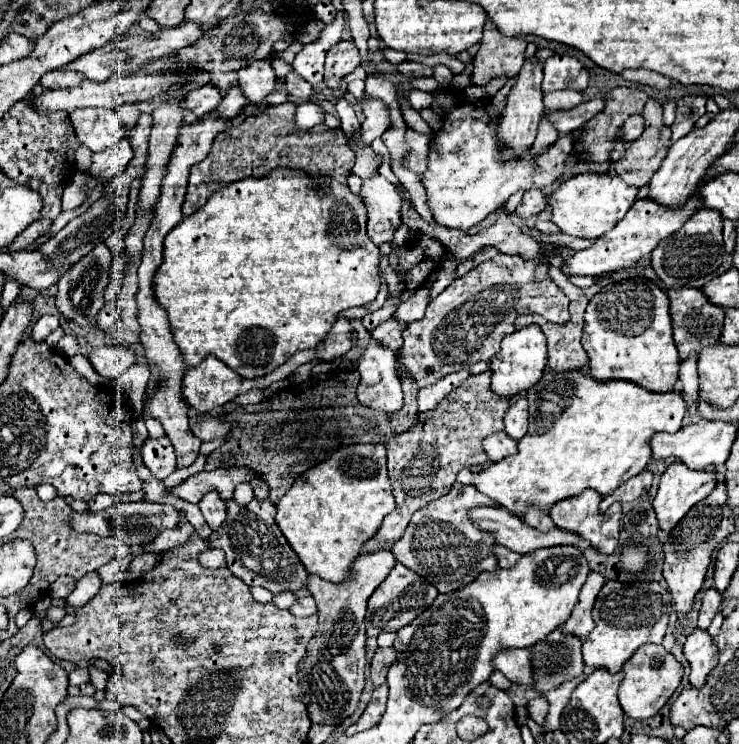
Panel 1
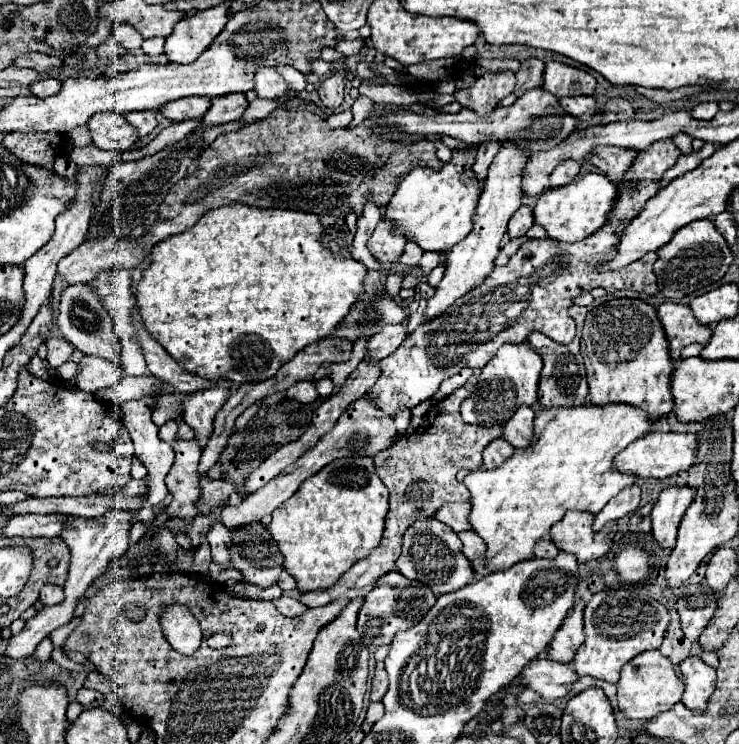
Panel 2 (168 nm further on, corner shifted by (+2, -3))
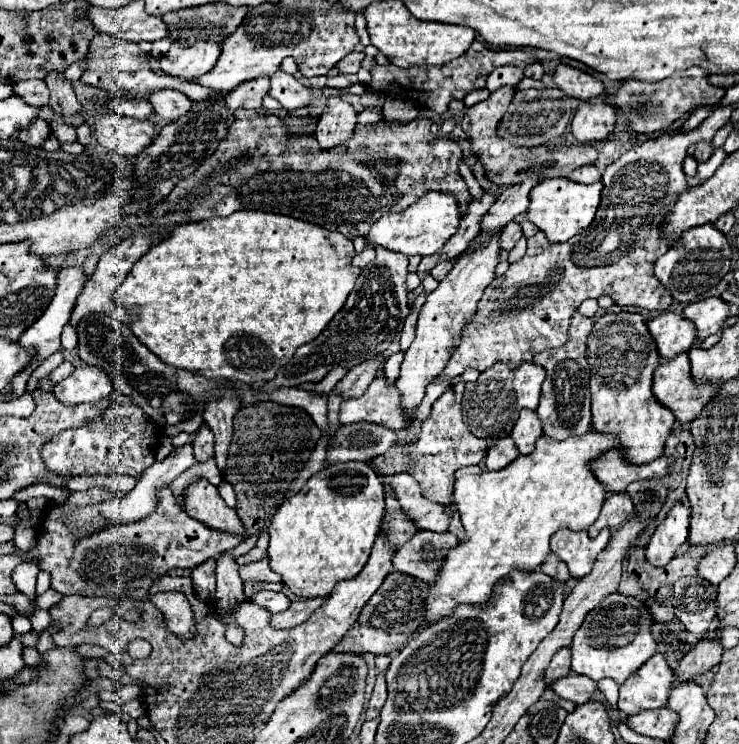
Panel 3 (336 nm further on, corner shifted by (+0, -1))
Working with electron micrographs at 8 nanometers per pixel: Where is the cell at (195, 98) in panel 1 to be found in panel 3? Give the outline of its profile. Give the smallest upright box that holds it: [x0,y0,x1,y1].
[148,90,194,120]

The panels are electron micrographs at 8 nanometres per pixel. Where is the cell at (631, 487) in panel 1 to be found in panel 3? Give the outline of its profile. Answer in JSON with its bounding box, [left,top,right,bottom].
[588,492,634,536]

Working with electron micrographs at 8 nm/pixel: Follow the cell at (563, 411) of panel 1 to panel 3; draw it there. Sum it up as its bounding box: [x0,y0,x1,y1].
[426,426,618,622]

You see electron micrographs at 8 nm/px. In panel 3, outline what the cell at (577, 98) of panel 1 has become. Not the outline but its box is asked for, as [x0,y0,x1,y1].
[572,102,616,144]

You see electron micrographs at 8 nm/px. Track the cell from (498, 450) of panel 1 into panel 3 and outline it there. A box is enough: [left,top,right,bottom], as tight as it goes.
[486,436,518,470]

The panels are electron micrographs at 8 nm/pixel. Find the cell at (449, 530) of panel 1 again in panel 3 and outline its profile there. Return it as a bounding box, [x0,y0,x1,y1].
[392,530,458,584]

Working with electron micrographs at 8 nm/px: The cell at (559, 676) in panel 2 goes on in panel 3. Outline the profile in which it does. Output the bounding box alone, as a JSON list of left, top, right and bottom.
[550,674,596,704]

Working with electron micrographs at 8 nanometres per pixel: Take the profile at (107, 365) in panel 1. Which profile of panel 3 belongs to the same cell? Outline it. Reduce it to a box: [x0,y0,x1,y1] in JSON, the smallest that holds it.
[54,366,112,404]

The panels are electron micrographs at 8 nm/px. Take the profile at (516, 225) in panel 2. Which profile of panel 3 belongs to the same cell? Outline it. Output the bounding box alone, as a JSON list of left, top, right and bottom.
[500,220,522,250]

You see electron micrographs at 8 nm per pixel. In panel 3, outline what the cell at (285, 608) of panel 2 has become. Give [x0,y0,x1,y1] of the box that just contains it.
[250,590,290,612]

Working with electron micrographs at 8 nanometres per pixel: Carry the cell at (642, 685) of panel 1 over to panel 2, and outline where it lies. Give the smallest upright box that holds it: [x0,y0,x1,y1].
[618,650,682,720]

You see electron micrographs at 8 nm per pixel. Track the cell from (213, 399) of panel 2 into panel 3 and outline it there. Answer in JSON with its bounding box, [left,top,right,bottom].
[194,424,214,462]

